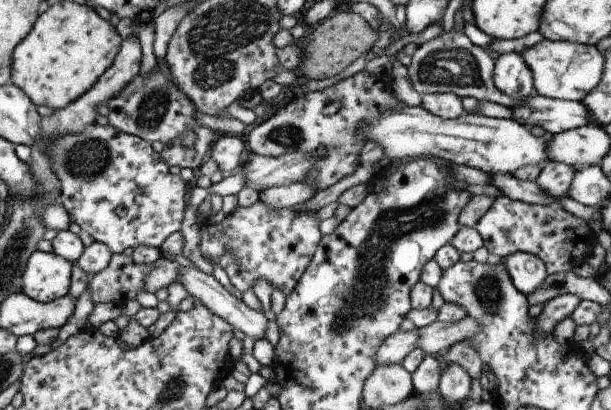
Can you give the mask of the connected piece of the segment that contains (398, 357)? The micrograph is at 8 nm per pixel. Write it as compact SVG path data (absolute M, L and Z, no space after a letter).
M420 329L397 330L395 333L388 335L376 351L376 365L400 364L413 348L418 347Z

